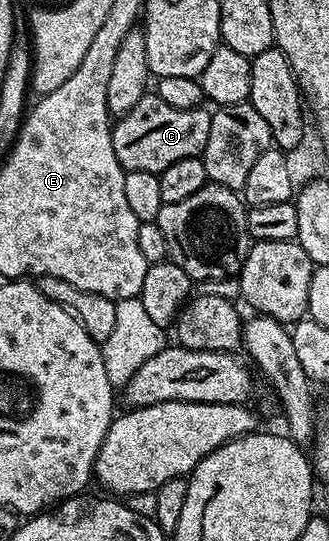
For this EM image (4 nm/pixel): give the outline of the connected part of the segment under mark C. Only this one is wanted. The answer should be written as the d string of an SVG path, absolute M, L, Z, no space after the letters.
M155 95L138 99L132 110L112 126L114 155L118 155L118 163L126 171L146 171L158 175L166 171L170 163L178 163L178 159L200 157L206 147L206 139L210 139L212 113L206 110L201 107L178 111L178 107L162 103L162 99Z

